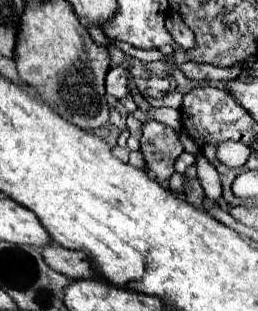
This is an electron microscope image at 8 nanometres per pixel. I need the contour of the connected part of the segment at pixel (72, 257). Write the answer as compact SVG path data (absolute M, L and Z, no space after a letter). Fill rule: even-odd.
M45 245L41 249L41 255L51 269L55 269L71 279L95 275L91 259L83 251L71 251L61 245Z

